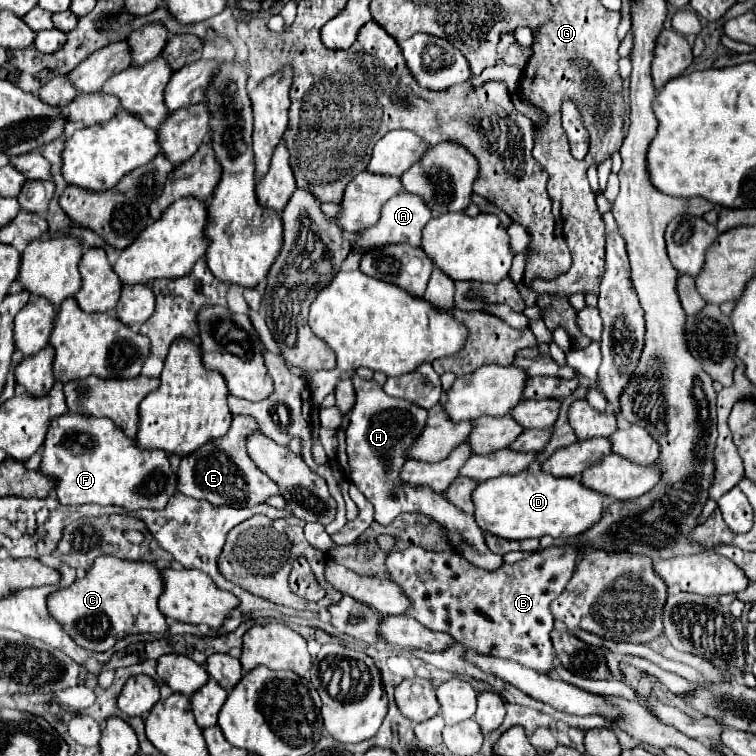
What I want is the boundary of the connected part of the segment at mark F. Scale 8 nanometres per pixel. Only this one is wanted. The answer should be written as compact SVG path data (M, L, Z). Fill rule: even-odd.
M64 414L50 422L40 472L56 480L56 494L60 504L100 504L100 506L120 506L124 510L140 510L140 508L154 508L160 510L166 506L170 496L176 492L176 474L170 470L168 456L164 452L140 452L132 438L124 436L124 432L106 418L94 416L78 416L78 414Z

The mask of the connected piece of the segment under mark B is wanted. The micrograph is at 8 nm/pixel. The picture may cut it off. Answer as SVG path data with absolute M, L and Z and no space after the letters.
M552 546L528 558L486 572L476 568L454 550L428 552L424 548L392 550L384 562L388 580L398 584L410 598L408 616L416 618L430 630L450 634L466 650L516 660L522 666L542 674L552 674L554 648L550 642L552 612L550 602L558 598L576 566L578 548Z

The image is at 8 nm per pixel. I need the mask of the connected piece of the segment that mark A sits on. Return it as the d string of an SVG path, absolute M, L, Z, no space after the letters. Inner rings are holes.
M400 192L382 206L382 218L378 220L378 224L374 224L374 228L366 228L356 234L352 250L364 256L366 252L372 252L374 248L382 248L386 244L410 244L416 248L420 246L422 240L422 228L428 224L430 218L432 218L430 208L420 200L420 196L414 196L410 192Z

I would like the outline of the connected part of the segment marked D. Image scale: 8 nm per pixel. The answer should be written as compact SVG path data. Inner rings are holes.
M542 470L528 474L512 474L512 476L500 476L494 480L480 482L476 490L472 492L472 502L474 502L474 518L476 524L484 534L492 534L498 538L506 540L526 540L526 538L542 538L542 536L552 536L552 538L572 538L588 530L592 524L596 524L604 512L604 496L582 486L578 478L554 478L552 474L546 474Z

